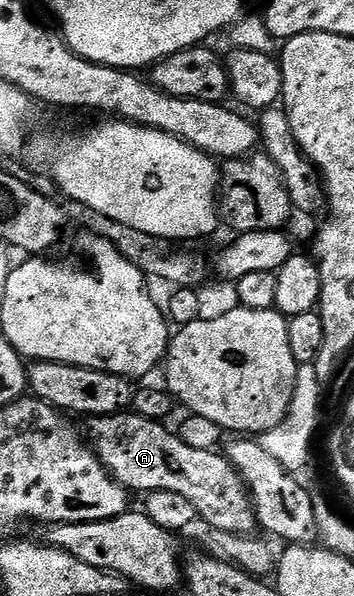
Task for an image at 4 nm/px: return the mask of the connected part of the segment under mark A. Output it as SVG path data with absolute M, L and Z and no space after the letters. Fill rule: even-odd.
M135 412L88 418L86 424L87 441L100 457L100 463L120 486L132 492L178 492L194 504L201 523L205 522L224 534L248 536L257 529L256 509L248 495L248 485L223 453L216 450L198 452L198 448L190 448L190 444L183 442L179 433L172 431L171 434L163 421Z

